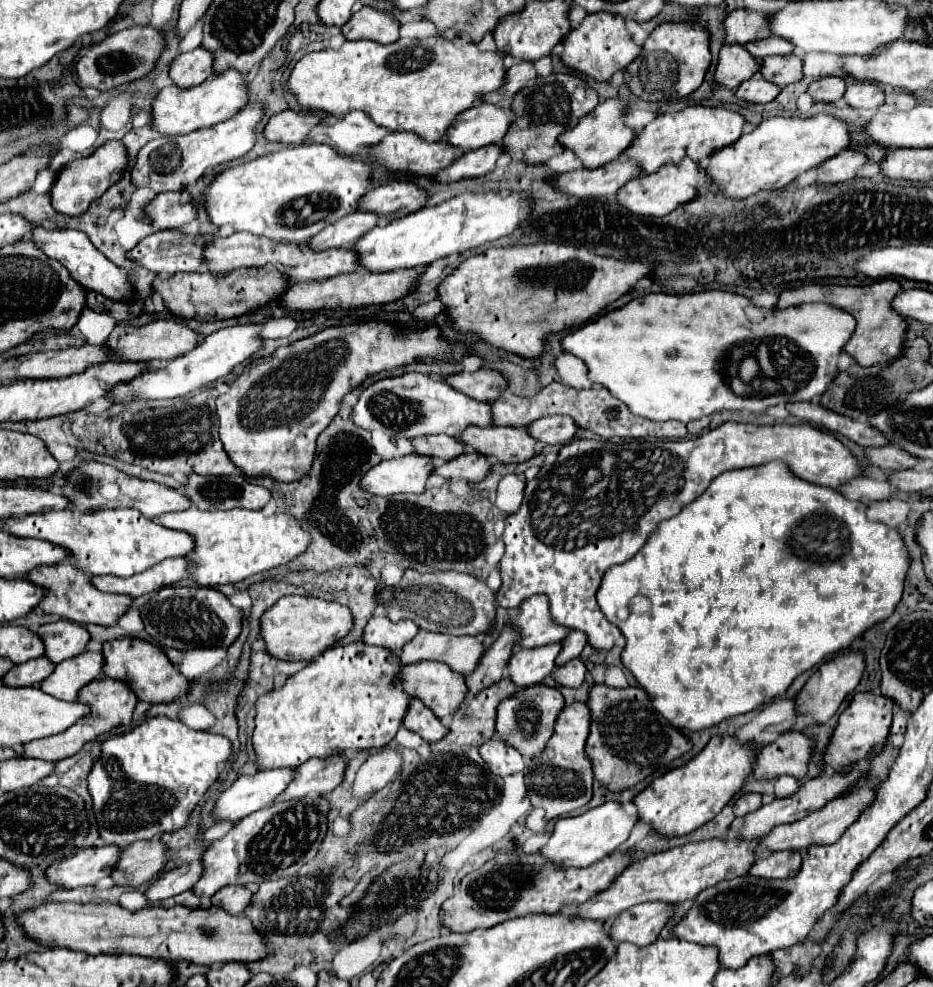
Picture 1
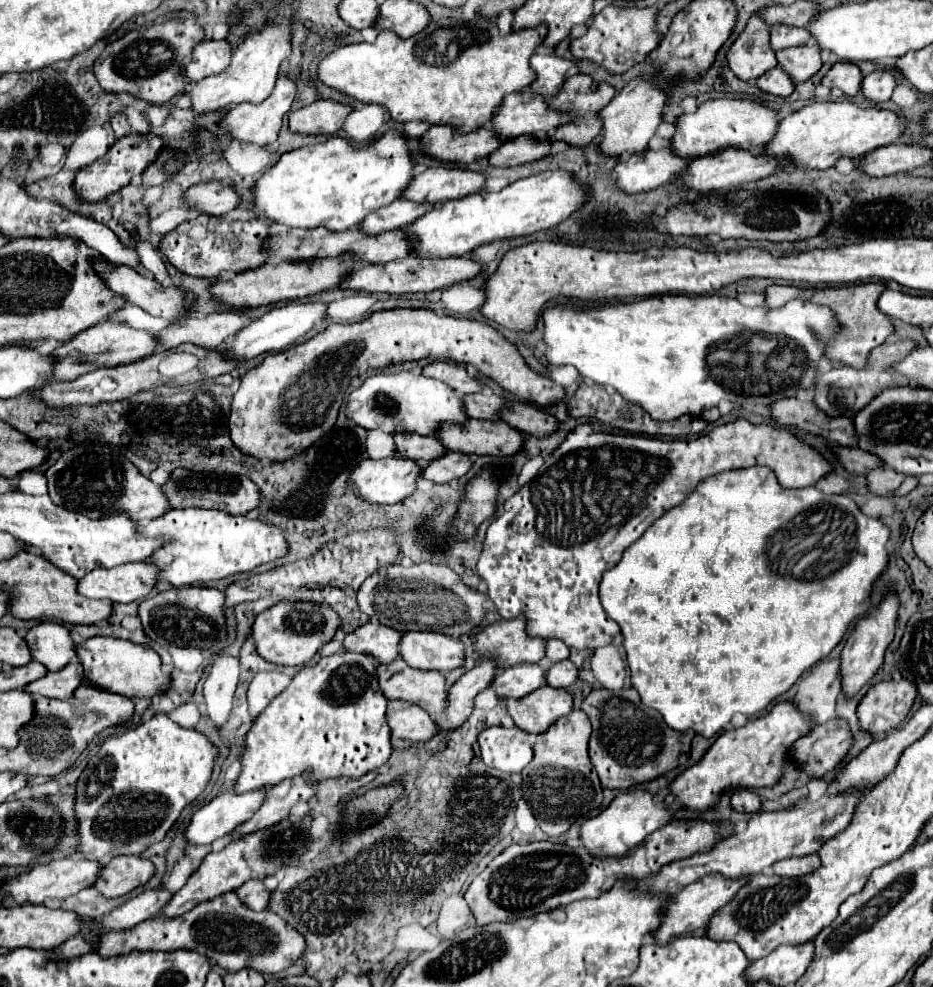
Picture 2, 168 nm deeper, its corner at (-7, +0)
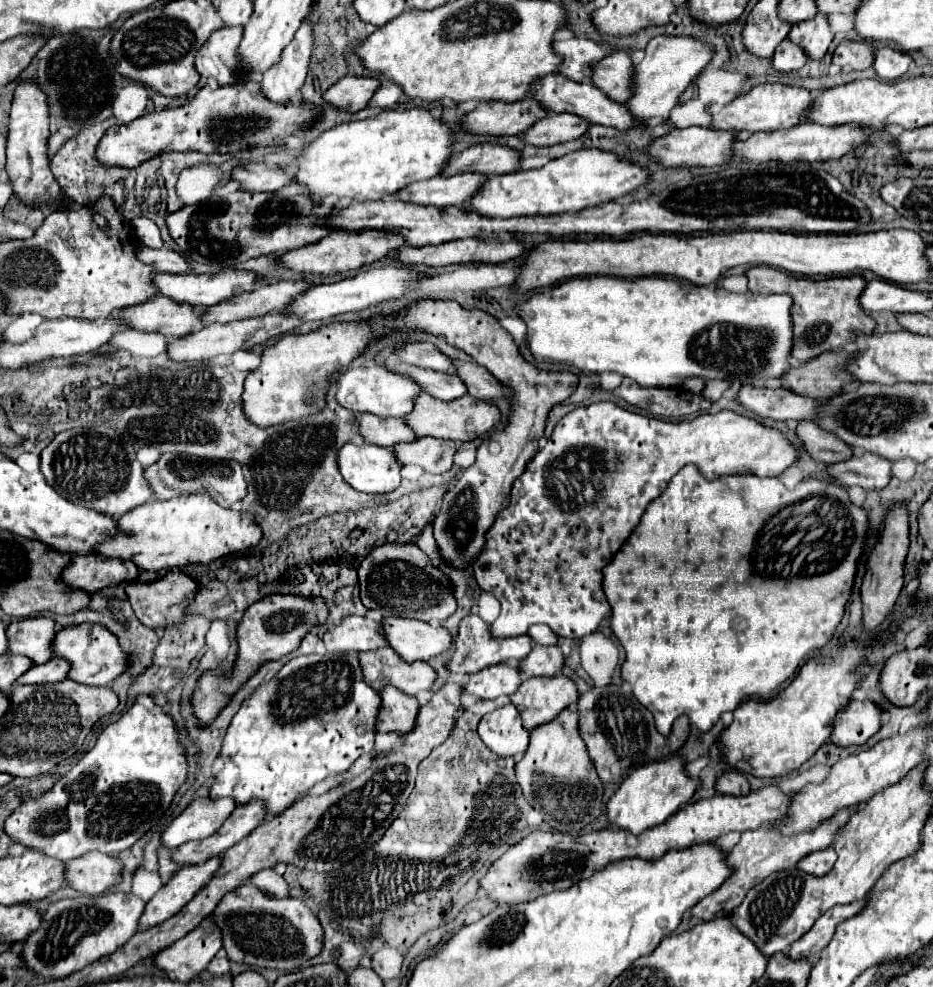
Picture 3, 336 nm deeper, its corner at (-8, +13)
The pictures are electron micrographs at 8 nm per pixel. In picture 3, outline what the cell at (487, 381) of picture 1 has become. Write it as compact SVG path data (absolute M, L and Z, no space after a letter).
M407 343L399 349L393 349L393 353L409 365L443 371L443 373L449 373L449 371L453 373L451 359L447 355L443 355L433 343Z

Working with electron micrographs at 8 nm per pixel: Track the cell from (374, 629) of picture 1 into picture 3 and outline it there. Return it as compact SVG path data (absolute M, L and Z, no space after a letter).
M345 617L339 625L329 629L321 637L327 651L369 651L385 647L385 639L381 637L381 623L369 621L365 617Z

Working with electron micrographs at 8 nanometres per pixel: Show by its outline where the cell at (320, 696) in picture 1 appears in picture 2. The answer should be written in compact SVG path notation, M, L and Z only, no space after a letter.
M342 652L320 658L320 662L314 666L304 666L292 678L292 682L264 708L264 712L258 714L252 728L248 730L244 770L234 784L234 790L250 792L262 786L276 786L276 782L302 774L308 768L312 768L314 780L328 780L340 776L360 778L362 774L380 768L392 754L390 728L384 718L386 704L388 700L378 686L376 660L370 654Z

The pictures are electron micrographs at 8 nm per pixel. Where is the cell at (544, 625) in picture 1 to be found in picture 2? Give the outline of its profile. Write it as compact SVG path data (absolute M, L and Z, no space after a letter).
M520 614L510 620L496 622L480 630L474 638L476 650L498 662L498 668L508 668L520 662L540 662L546 654L546 640L526 632L526 616Z

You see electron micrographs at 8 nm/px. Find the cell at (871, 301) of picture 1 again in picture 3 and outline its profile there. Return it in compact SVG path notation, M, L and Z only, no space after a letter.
M757 265L745 271L747 287L753 293L785 293L791 295L791 321L793 321L793 347L791 357L799 361L809 361L825 351L833 351L847 343L855 341L853 329L865 335L871 335L875 329L875 321L865 315L865 311L857 305L857 297L865 287L865 279L859 275L853 277L829 277L829 279L805 279L793 277L787 271L779 271L773 267Z

